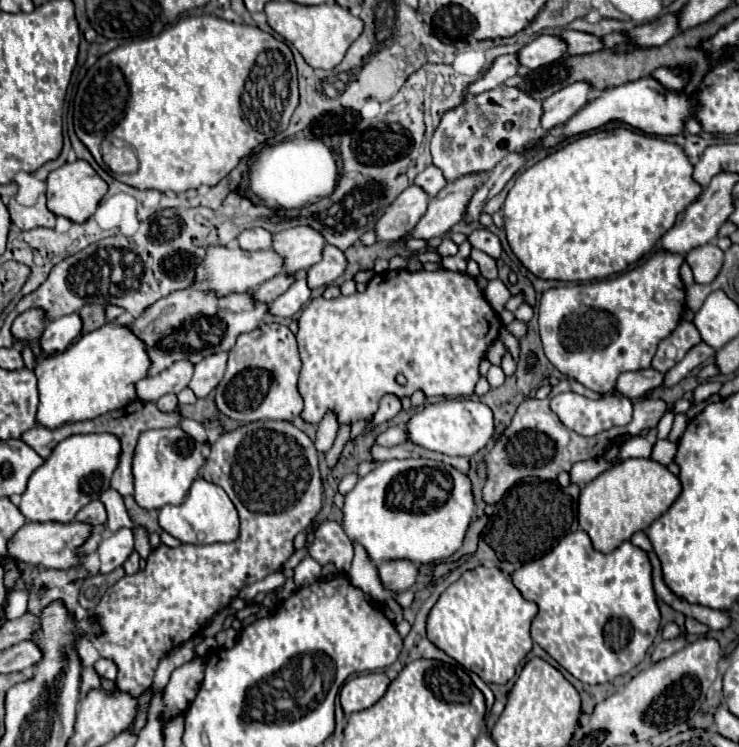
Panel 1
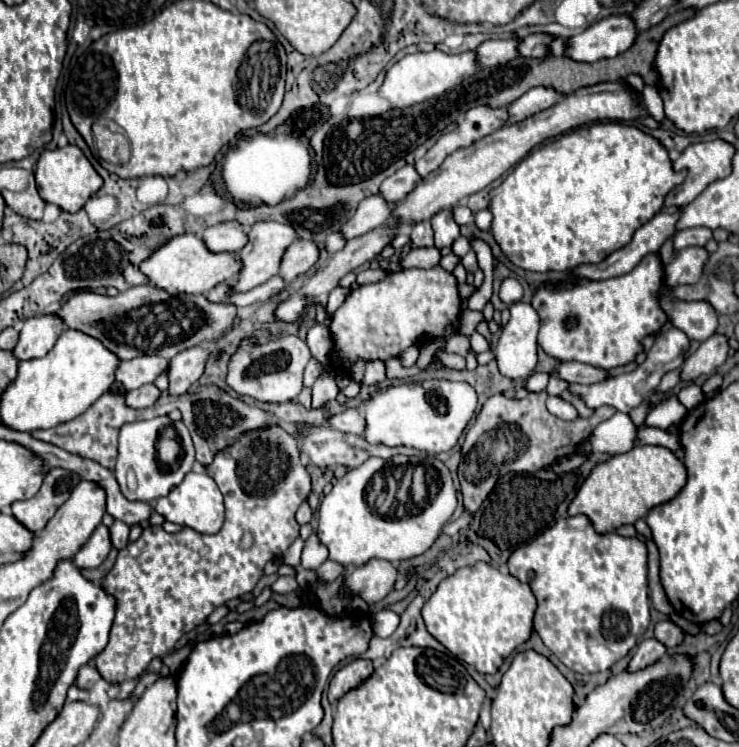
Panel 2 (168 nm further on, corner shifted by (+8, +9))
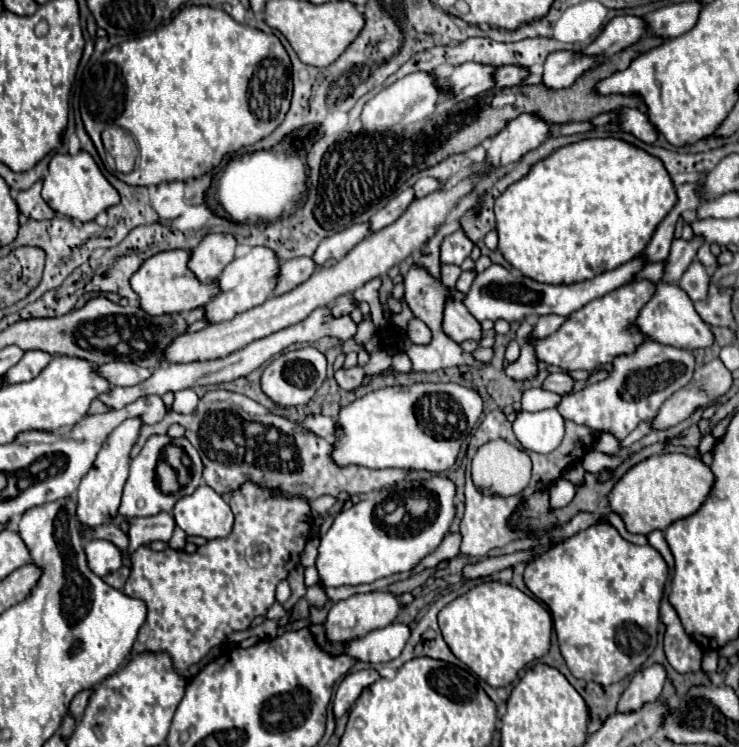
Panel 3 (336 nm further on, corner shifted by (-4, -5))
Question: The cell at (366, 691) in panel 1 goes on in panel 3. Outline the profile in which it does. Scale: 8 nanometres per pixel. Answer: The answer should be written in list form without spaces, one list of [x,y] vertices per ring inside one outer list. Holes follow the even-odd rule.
[[[372,668],[348,674],[348,676],[340,682],[340,686],[338,686],[336,694],[334,694],[334,702],[332,702],[332,706],[334,706],[334,708],[332,708],[332,710],[334,710],[334,716],[336,716],[336,718],[344,716],[344,714],[352,708],[352,704],[356,702],[356,698],[362,694],[362,690],[368,688],[370,684],[374,684],[378,678],[380,678],[380,674],[378,674],[376,670],[372,670]]]

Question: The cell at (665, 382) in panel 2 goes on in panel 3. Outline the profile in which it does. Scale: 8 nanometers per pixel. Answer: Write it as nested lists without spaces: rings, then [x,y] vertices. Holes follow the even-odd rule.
[[[646,420],[641,422],[638,427],[632,431],[625,439],[620,441],[620,446],[625,448],[631,446],[633,443],[640,440],[642,437],[651,432],[652,428],[650,428],[650,422],[652,420]]]

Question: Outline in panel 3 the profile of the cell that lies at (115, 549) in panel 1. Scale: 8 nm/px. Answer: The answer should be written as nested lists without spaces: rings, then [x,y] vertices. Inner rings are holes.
[[[90,540],[84,544],[84,550],[88,556],[90,570],[98,576],[106,576],[110,572],[116,572],[122,566],[120,548],[116,548],[108,540]]]

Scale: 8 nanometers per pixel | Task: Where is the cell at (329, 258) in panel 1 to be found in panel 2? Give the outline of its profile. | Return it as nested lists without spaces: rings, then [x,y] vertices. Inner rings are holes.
[[[296,240],[288,248],[288,254],[284,254],[284,262],[280,266],[280,274],[286,282],[296,280],[300,274],[306,274],[314,264],[318,262],[320,248],[312,240]]]

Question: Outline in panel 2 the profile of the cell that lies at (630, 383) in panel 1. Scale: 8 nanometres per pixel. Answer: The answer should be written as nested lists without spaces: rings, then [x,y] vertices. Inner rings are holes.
[[[562,362],[558,368],[558,376],[564,378],[566,382],[578,382],[578,384],[596,384],[606,378],[610,378],[608,370],[580,364],[580,362]]]

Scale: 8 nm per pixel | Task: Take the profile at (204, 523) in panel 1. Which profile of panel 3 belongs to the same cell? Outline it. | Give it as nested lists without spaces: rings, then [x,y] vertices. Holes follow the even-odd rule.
[[[206,484],[176,502],[174,520],[188,536],[200,536],[206,540],[228,536],[234,524],[228,502]]]

